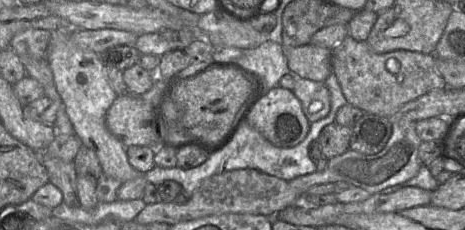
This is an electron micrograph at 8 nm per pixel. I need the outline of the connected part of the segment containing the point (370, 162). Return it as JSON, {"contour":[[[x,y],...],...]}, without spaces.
{"contour":[[[395,114],[388,119],[392,125],[392,134],[380,152],[367,155],[349,148],[343,154],[327,160],[327,165],[322,171],[301,175],[289,181],[291,187],[299,196],[305,196],[307,191],[315,185],[345,181],[370,194],[378,194],[387,187],[413,178],[422,166],[419,159],[419,146],[422,141],[416,132],[416,122],[395,118]]]}

